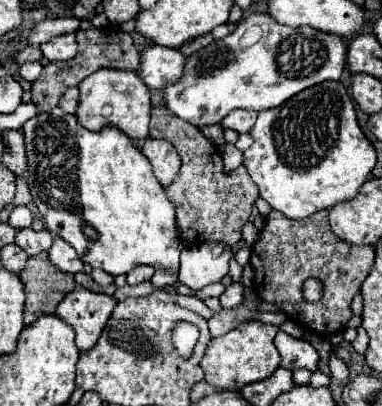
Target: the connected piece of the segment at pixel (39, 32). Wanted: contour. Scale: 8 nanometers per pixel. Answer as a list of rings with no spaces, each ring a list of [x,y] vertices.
[[[70,17],[70,19],[50,19],[50,21],[40,21],[32,27],[30,37],[28,37],[28,45],[32,47],[40,47],[42,43],[50,41],[52,37],[58,37],[62,33],[70,33],[70,31],[78,31],[80,21]]]

